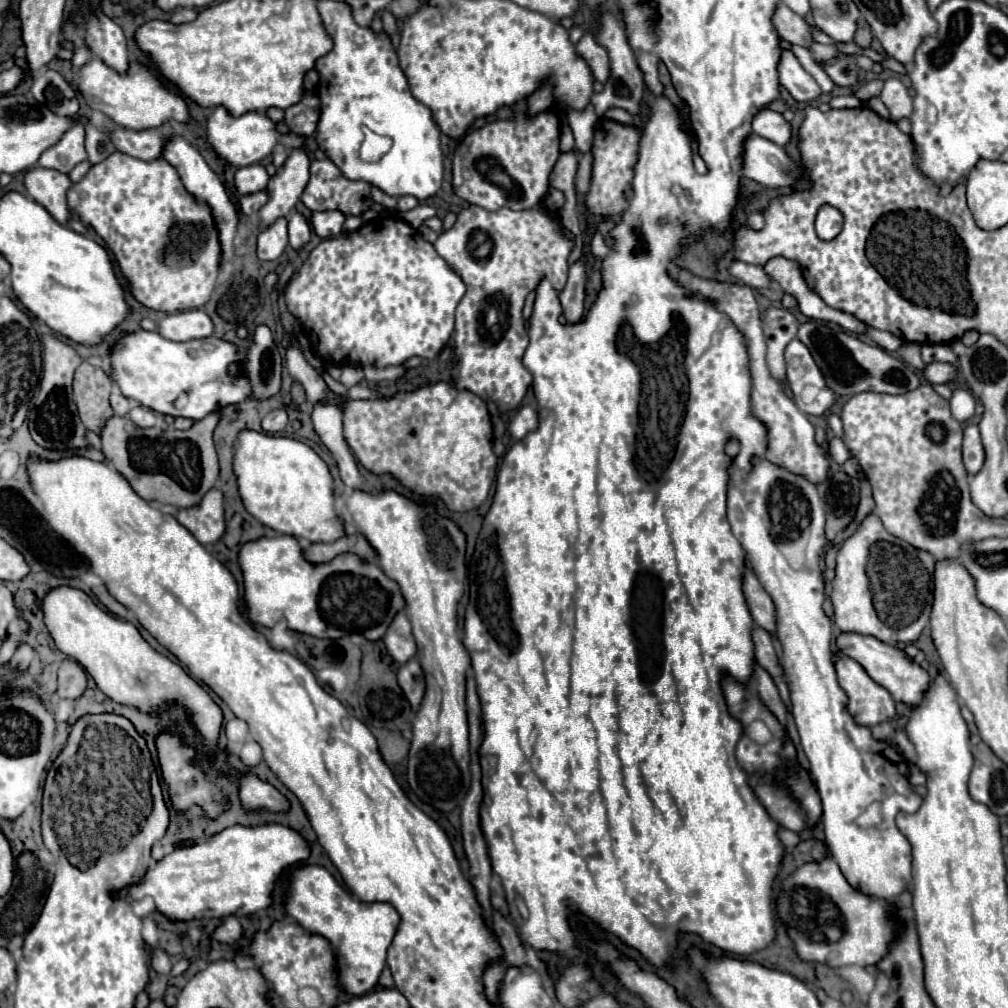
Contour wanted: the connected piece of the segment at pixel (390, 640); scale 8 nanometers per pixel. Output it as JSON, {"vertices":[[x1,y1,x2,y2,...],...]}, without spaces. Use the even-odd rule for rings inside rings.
{"vertices":[[399,611,399,615,395,615,395,619,391,621,387,635,383,635,383,643,389,655,399,663,405,663,415,655,417,647,415,647,415,639,411,633,411,623,403,611]]}

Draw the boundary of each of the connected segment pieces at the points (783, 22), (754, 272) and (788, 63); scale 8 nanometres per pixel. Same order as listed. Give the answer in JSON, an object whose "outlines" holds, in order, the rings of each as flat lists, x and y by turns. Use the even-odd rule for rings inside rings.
{"outlines":[[[777,3,773,23,775,23,775,31,779,33,781,39,785,39,789,43,803,45,803,47,809,47,813,43,809,29,807,29,807,21,801,15,795,15,783,3]],[[733,261,729,265,729,275,751,285,751,287,759,287,759,289,771,285,771,279,769,279,769,275,765,273,763,267,749,265,749,263,743,263,743,261]],[[781,47,781,51,783,51,783,55,779,57,779,83,799,103,807,103,807,101,817,99,821,95,821,89,815,83,815,79,799,65,797,57,789,49]]]}

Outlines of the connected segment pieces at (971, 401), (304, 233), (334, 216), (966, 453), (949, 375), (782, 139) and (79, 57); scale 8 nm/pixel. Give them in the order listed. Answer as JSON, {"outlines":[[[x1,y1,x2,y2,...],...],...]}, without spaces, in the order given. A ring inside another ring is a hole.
{"outlines":[[[955,389,951,397,951,415,959,423,967,423,975,413,975,397,969,391]],[[293,211,289,217,289,243,291,247,299,249,309,241,311,235,311,225,307,217,303,217,299,211]],[[321,211,321,213,313,213,313,217,311,217,311,225,321,239,337,237,341,233,343,223,345,221,343,221,341,211]],[[975,423,967,425,963,431,963,463,969,475,979,473,985,463,985,451,979,439,979,429]],[[929,363,923,369,923,377,931,383,931,385,939,385,939,383,949,383,955,379,955,365,951,363]],[[763,107,755,113,755,119,751,121,751,129,755,135,765,137,777,145,785,145,791,139,789,123,783,119,781,113,771,111,767,107]],[[81,43,81,45,77,45,75,47,75,55,73,55,73,67,81,67,81,65,85,65,87,61,89,61,89,49,87,49,87,45,85,43]]]}

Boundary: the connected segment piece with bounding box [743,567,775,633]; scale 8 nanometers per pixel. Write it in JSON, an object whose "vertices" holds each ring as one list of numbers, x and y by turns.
{"vertices":[[745,567,745,573,743,573,743,593,753,621,759,627,775,633,775,607,771,603,771,597,761,587,759,579,749,567]]}

